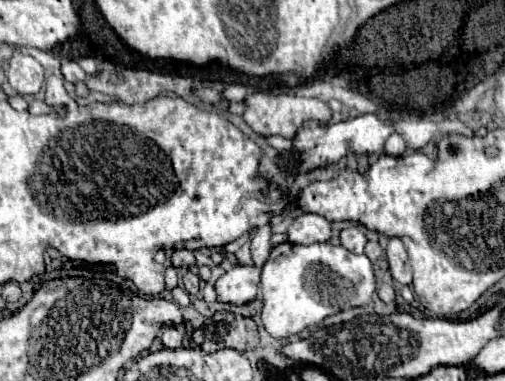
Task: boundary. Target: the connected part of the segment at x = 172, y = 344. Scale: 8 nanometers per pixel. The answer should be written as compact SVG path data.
M162 327L162 337L160 339L162 339L164 347L168 347L168 349L182 347L182 335L176 327Z

